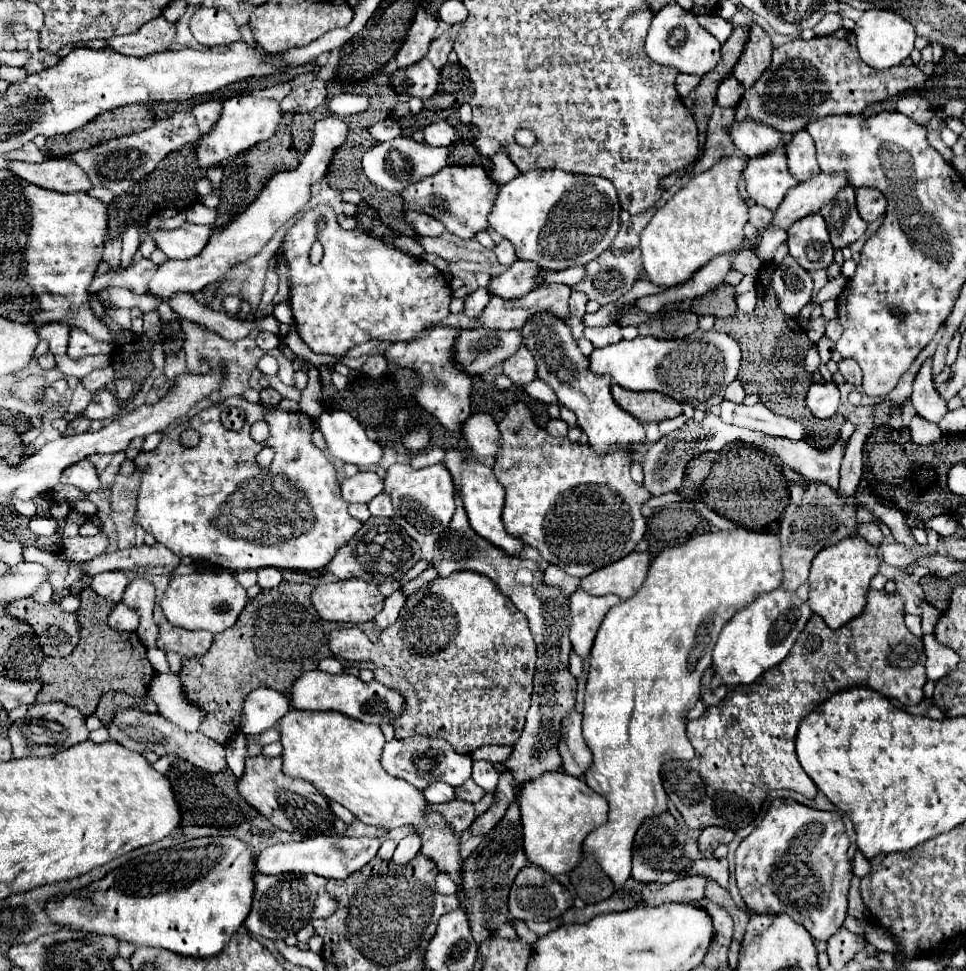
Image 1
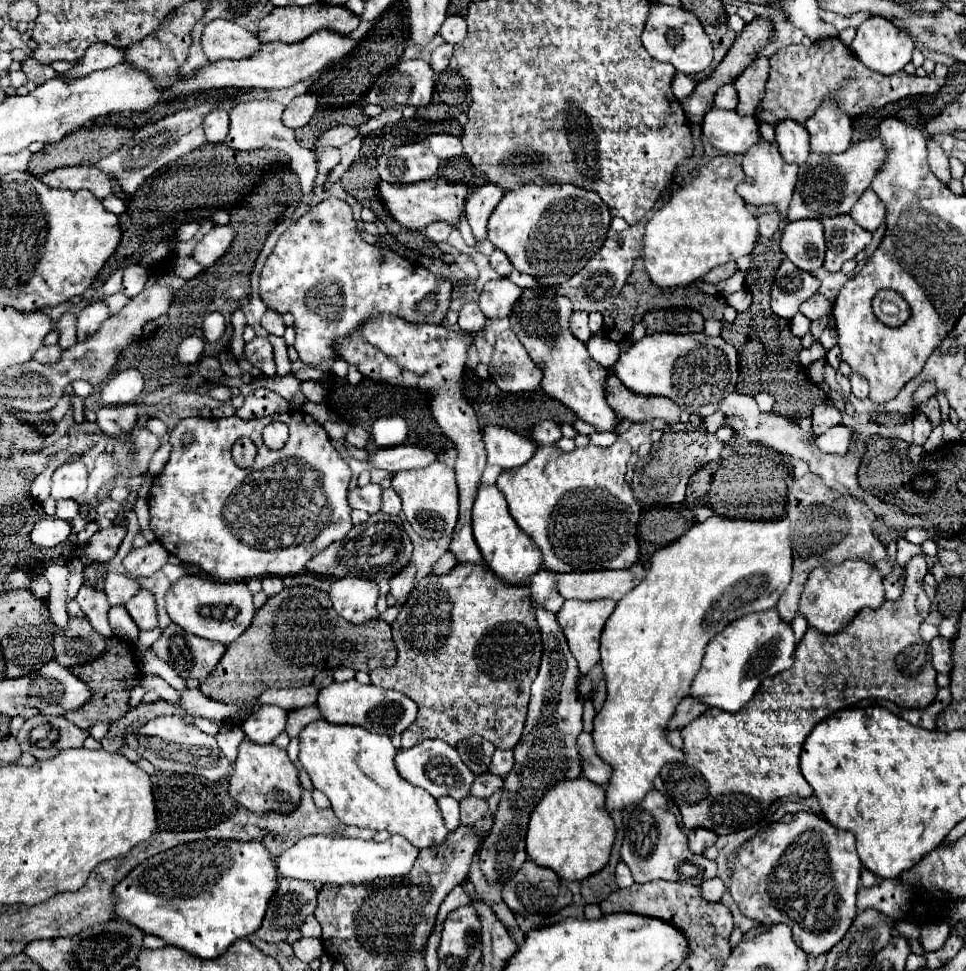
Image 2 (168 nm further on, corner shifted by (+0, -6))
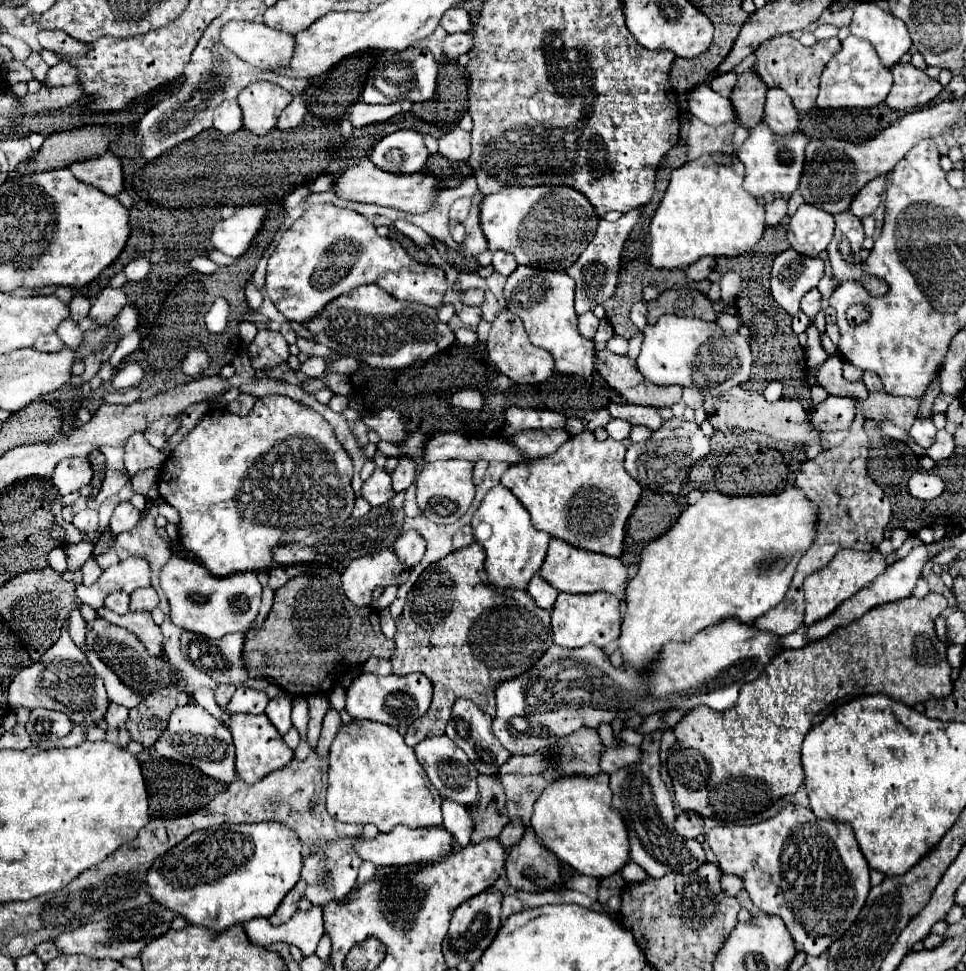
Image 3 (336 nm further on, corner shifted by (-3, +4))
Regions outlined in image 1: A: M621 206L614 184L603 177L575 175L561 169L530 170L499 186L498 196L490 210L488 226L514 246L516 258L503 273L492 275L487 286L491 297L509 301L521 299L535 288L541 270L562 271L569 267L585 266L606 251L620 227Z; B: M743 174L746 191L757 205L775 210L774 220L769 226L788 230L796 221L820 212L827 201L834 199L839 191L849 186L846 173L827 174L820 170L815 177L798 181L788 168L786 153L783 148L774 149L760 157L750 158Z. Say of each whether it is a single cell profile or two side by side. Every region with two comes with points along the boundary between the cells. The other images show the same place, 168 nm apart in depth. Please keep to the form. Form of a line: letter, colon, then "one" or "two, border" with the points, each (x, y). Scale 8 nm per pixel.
A: two, border (517, 260), (531, 260), (541, 269)
B: two, border (798, 181), (784, 195), (781, 202), (774, 209)

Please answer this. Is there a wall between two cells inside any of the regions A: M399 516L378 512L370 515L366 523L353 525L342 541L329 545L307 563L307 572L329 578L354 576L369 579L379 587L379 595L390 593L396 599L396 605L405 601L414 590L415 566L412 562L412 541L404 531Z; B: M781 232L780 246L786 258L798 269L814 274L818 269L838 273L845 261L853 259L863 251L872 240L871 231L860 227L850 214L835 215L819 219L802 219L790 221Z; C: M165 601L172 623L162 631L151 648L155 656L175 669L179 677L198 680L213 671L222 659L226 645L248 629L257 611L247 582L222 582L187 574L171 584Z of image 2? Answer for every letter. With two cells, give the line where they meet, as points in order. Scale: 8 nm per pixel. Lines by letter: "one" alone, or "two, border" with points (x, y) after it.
A: two, border (411, 562), (404, 566), (389, 581), (389, 592)
B: two, border (821, 220), (825, 245), (823, 267)
C: two, border (172, 622), (178, 624), (187, 632), (221, 642), (225, 645)

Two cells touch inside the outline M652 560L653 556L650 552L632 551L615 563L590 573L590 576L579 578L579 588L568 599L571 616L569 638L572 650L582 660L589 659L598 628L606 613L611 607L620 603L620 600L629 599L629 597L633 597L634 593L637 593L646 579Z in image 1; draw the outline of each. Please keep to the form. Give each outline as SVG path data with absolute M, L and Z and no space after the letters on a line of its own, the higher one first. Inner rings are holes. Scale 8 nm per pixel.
M650 552L632 553L602 569L579 578L579 588L589 595L613 594L620 600L629 599L637 593L646 579L653 556Z
M580 588L569 596L568 608L571 616L569 638L572 650L582 660L589 659L604 616L618 603L620 603L620 597L616 595L589 595Z

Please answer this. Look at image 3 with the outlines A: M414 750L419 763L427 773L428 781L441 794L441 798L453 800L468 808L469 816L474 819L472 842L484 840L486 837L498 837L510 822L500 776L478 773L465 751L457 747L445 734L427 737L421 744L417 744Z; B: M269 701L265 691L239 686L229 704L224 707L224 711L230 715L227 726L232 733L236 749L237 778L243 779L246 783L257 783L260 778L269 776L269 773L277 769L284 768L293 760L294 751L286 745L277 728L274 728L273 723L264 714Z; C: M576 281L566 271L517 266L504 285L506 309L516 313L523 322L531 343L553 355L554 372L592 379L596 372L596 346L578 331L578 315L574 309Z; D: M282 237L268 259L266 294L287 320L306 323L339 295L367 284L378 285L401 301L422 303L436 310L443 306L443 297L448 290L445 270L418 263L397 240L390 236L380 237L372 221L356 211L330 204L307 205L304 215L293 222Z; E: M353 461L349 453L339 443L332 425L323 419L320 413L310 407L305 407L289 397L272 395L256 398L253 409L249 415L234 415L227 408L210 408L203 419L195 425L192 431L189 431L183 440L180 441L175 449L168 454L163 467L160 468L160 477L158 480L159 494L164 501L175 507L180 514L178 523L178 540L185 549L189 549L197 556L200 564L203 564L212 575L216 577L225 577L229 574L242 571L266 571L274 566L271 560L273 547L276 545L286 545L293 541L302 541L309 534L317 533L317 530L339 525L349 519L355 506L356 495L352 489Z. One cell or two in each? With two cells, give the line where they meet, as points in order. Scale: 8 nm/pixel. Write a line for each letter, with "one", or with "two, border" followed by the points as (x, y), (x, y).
A: two, border (480, 774), (476, 779), (477, 794), (475, 800), (466, 806)
B: two, border (263, 714), (234, 712), (230, 716)
C: one
D: one
E: one

